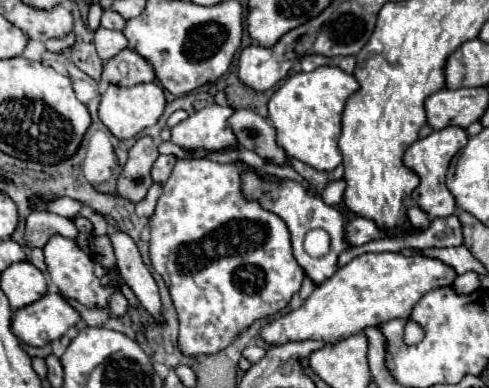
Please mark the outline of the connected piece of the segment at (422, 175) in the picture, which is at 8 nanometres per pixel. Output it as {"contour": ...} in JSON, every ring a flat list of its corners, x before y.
{"contour":[[447,127,441,131,433,131,425,139,415,141,403,157,403,163,407,169,411,169,419,177,417,189,413,189,411,199,429,215,429,219,437,217,449,217,455,211,455,197,449,193,445,185,445,173,449,167,449,161,467,145,467,133,461,127]]}

